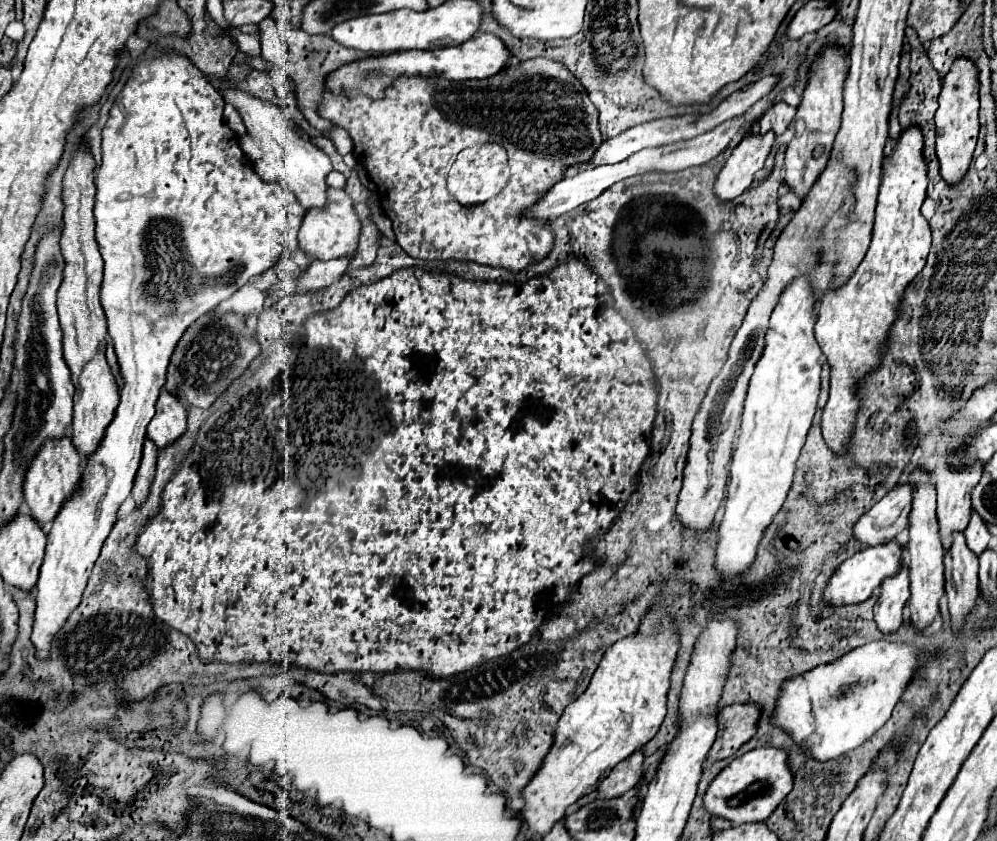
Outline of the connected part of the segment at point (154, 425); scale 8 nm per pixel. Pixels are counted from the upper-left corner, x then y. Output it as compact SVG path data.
M161 389L159 405L153 421L147 427L147 437L157 445L157 449L163 449L171 441L181 437L187 429L187 411L177 401L177 397L173 393L167 393L165 389Z

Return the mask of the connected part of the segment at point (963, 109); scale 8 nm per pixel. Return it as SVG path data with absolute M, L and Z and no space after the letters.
M955 61L955 65L951 65L951 73L947 73L943 79L935 125L941 177L947 183L955 183L967 171L979 137L979 69L975 69L975 61Z

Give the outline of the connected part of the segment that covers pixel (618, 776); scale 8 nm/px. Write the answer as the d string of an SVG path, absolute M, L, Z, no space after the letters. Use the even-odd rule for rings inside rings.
M635 751L631 757L623 759L615 769L601 781L597 793L599 799L615 799L621 797L625 791L637 787L637 783L643 777L643 753Z

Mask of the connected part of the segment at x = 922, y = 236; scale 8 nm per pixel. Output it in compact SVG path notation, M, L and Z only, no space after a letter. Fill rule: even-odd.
M907 127L901 131L901 135L895 141L895 147L889 155L883 159L883 177L879 187L879 199L877 199L877 211L875 211L875 225L873 225L873 237L871 245L867 249L867 255L855 269L855 273L837 289L829 289L827 297L819 303L819 315L815 323L815 339L821 345L825 357L831 365L831 393L829 401L823 411L823 437L827 439L827 445L831 445L833 451L843 453L843 447L847 445L847 437L851 437L851 427L855 423L855 413L859 409L859 403L855 399L855 387L863 373L869 373L879 365L879 357L883 351L883 345L887 343L887 329L897 317L897 305L899 297L903 295L903 289L907 283L915 279L915 275L923 269L929 247L931 247L931 231L929 221L921 215L921 205L927 195L927 161L923 157L923 131L919 127Z

